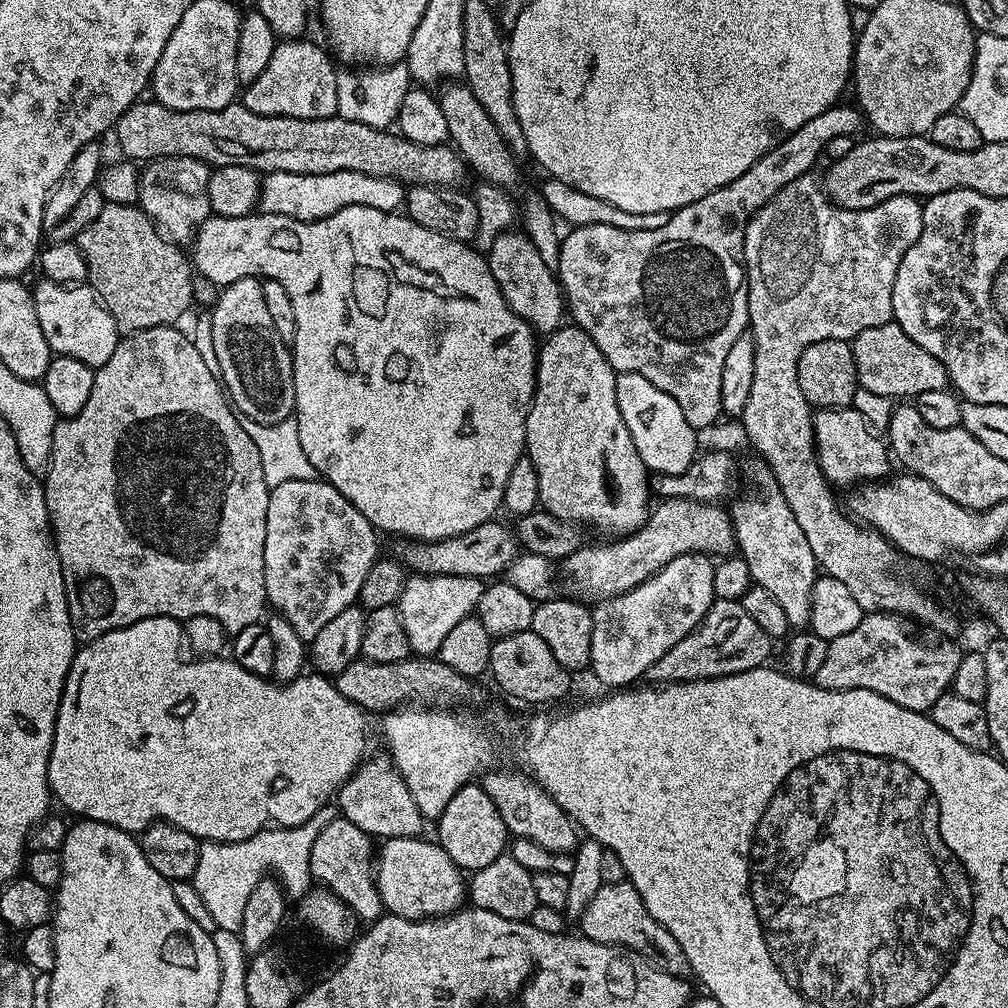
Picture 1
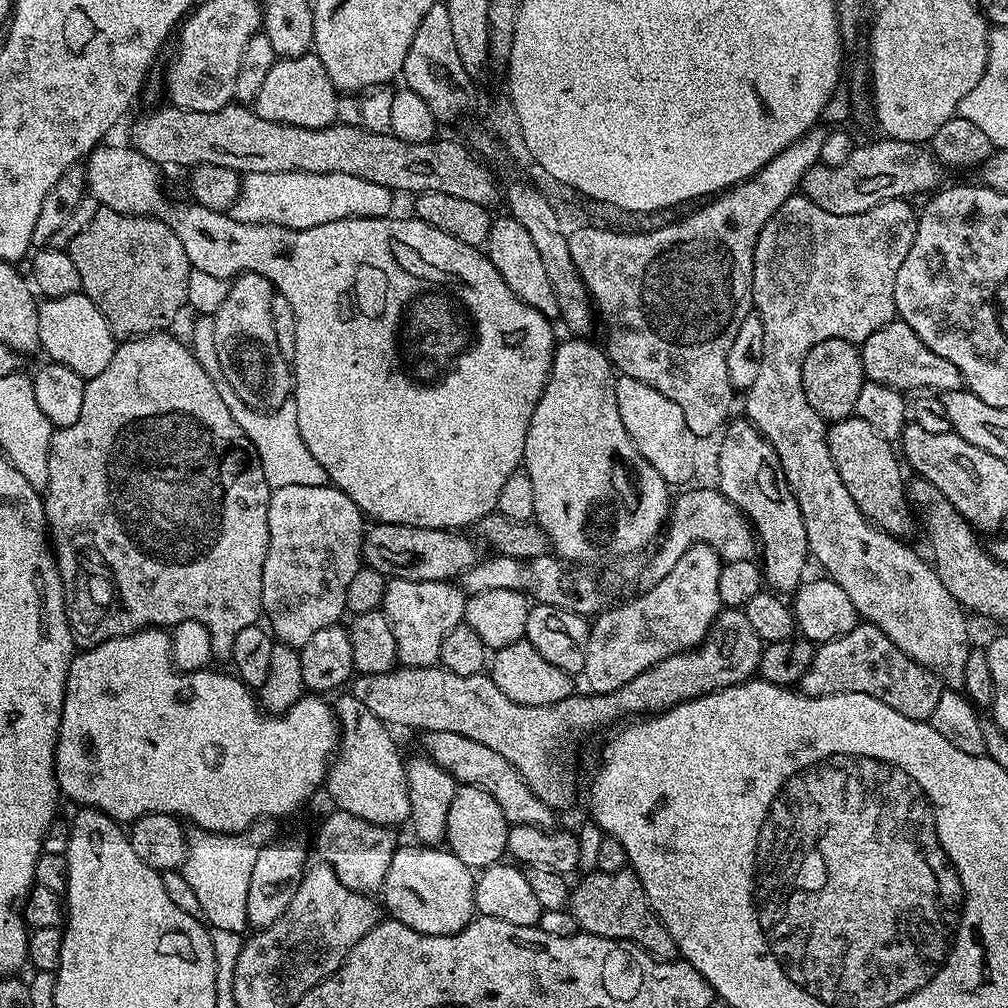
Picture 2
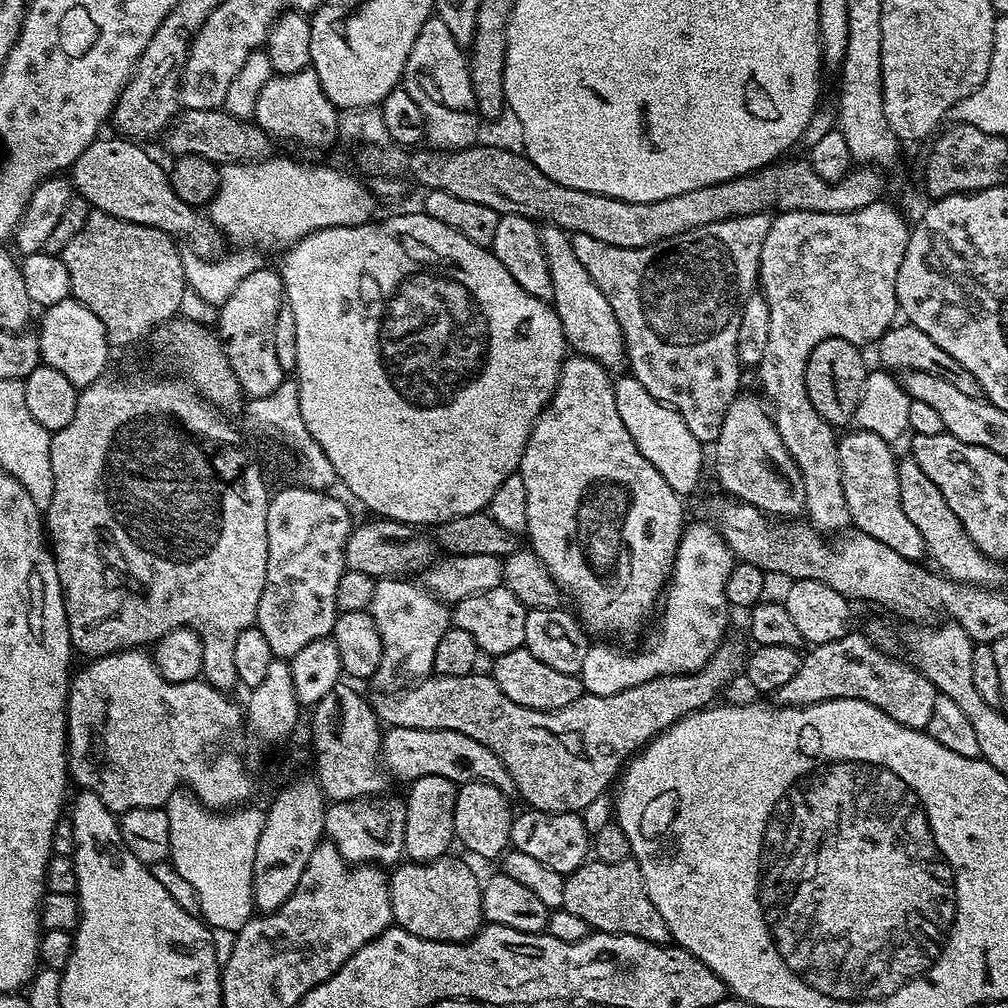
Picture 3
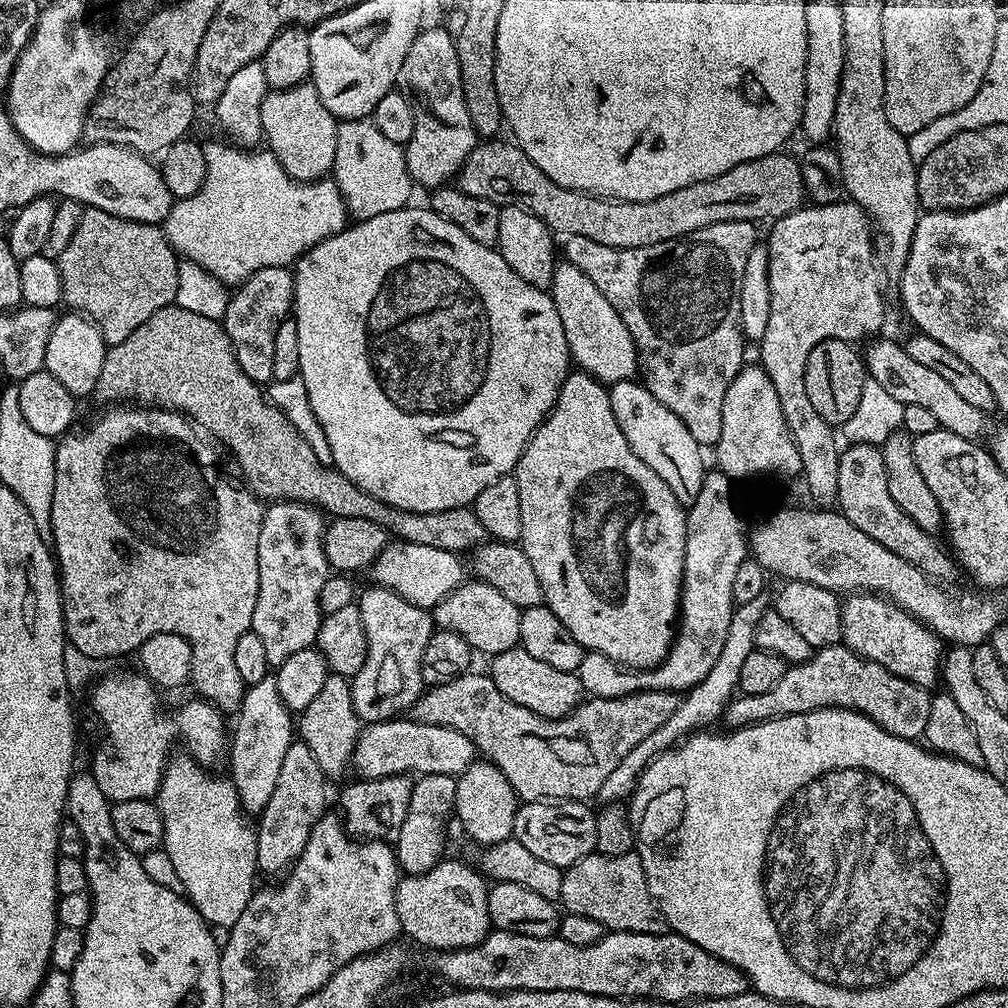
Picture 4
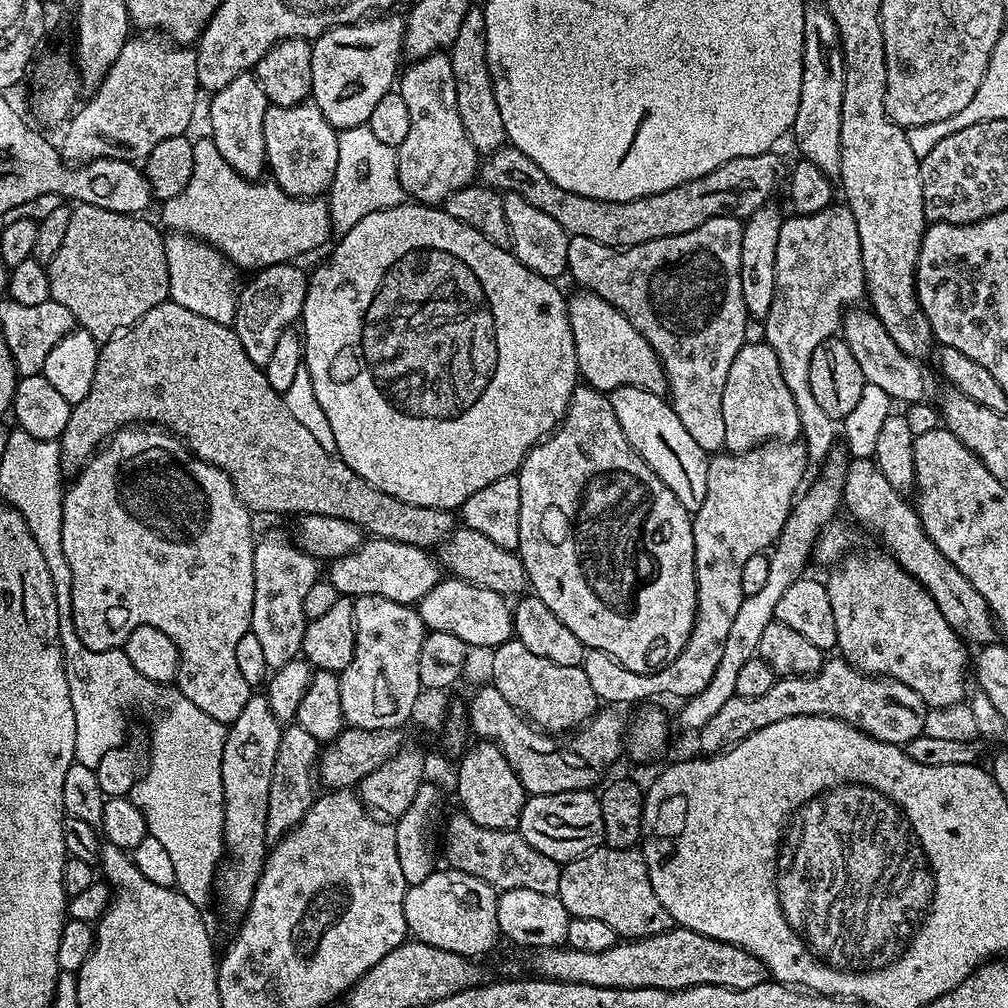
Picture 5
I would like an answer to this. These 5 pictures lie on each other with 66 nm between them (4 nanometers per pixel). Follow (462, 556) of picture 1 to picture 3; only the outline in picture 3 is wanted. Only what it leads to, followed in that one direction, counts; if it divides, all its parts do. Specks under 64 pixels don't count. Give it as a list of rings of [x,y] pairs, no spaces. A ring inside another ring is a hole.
[[[368,518],[372,520],[368,520],[365,524],[357,523],[355,527],[353,527],[352,532],[348,535],[348,545],[344,547],[344,562],[347,570],[359,570],[361,574],[370,574],[374,578],[408,578],[413,574],[411,572],[419,573],[420,571],[427,570],[432,567],[434,561],[438,556],[438,549],[434,543],[433,537],[431,535],[423,536],[423,531],[417,530],[413,525],[403,524],[402,522],[398,522],[397,520],[385,520],[383,518]]]

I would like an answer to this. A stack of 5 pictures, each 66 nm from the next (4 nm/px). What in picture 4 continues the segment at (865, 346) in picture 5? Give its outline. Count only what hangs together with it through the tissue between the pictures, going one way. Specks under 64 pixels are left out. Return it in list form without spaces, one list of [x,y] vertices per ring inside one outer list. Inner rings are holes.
[[[880,338],[873,339],[873,344],[866,351],[866,372],[869,377],[880,382],[898,402],[931,410],[934,418],[938,418],[941,428],[967,440],[981,439],[986,413],[978,410],[978,406],[970,406],[970,402],[965,402],[958,390],[954,390],[954,386],[950,386],[950,382],[946,382],[946,378],[940,377],[935,370],[922,366],[922,362],[914,362],[903,343],[895,344],[892,340],[878,339]]]

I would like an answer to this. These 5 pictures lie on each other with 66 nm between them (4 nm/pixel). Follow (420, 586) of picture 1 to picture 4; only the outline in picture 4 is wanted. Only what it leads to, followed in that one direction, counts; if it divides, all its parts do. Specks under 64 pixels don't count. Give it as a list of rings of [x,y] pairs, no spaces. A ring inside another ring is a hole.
[[[368,586],[358,596],[360,613],[362,614],[362,626],[366,630],[366,662],[362,662],[362,670],[358,670],[356,676],[351,677],[352,697],[354,698],[354,710],[360,715],[361,721],[375,722],[377,720],[394,720],[401,714],[407,713],[426,685],[422,678],[422,654],[426,650],[426,642],[430,642],[434,631],[434,621],[429,609],[419,608],[406,598],[394,594],[394,590]]]

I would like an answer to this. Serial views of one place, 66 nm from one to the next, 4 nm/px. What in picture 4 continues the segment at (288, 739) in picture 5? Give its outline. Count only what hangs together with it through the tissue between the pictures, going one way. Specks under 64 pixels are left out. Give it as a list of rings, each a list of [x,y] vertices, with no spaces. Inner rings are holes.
[[[294,742],[290,750],[286,750],[286,758],[282,758],[282,770],[278,770],[278,786],[274,786],[274,794],[270,794],[270,802],[258,814],[260,824],[256,829],[256,867],[261,873],[279,877],[287,873],[295,864],[306,846],[306,838],[310,838],[310,830],[326,814],[324,808],[328,804],[328,792],[324,789],[326,777],[318,766],[314,754],[310,754],[310,746],[303,742]]]

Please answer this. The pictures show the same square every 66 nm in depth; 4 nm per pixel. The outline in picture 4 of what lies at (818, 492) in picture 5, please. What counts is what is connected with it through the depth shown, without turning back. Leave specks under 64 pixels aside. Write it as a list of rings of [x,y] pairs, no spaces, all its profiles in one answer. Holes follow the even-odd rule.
[[[759,596],[754,598],[754,602],[737,604],[733,607],[730,630],[726,633],[726,646],[722,646],[722,654],[718,654],[718,662],[714,662],[710,674],[706,674],[706,678],[702,678],[702,682],[698,682],[693,688],[688,689],[686,695],[681,697],[674,714],[670,714],[670,718],[666,718],[666,722],[654,730],[648,738],[642,738],[642,741],[638,742],[622,758],[621,762],[618,762],[617,769],[603,782],[596,797],[601,805],[621,803],[629,799],[636,791],[641,773],[655,757],[661,756],[670,748],[675,748],[681,740],[687,740],[693,732],[715,725],[712,723],[723,717],[724,709],[728,707],[729,700],[737,695],[742,678],[742,666],[746,663],[747,656],[751,652],[757,651],[756,631],[758,630],[758,622],[762,622],[762,614],[766,611],[765,602],[765,597]]]

